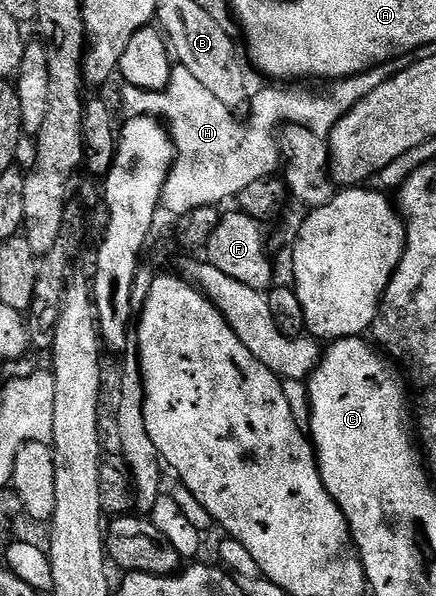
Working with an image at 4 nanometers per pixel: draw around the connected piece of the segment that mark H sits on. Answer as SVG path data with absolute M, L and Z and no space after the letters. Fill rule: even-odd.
M399 60L382 62L363 74L332 81L331 94L313 94L309 90L263 90L254 95L251 126L234 118L232 107L221 104L201 80L196 80L189 68L172 65L171 82L165 90L124 89L123 102L131 116L158 116L169 127L175 144L175 163L163 185L162 205L178 216L193 208L219 206L226 198L238 199L239 193L253 180L270 178L281 166L281 151L277 131L281 124L304 126L326 139L331 129L341 121L369 92L381 88L385 80L397 76L404 63Z

